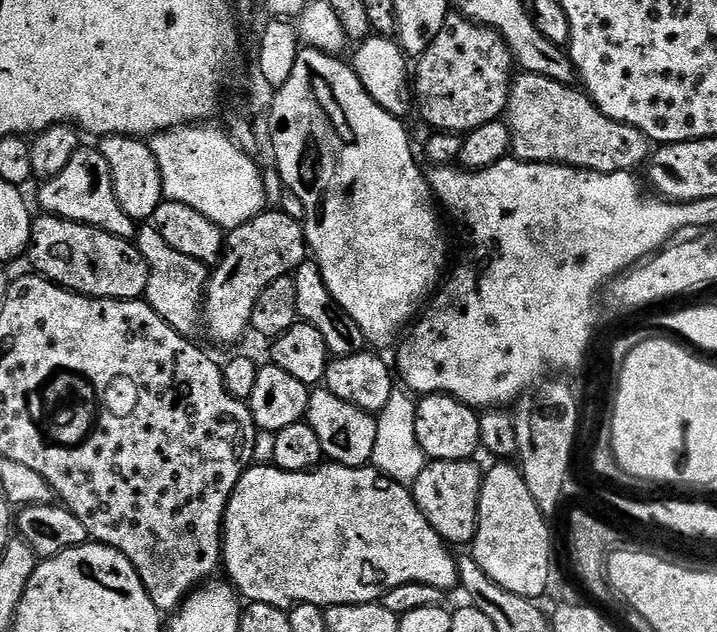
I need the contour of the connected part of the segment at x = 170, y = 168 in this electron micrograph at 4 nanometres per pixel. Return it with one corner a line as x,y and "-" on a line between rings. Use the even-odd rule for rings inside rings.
201,123
185,124
184,127
172,128
169,132
158,132
150,140
152,153
154,154
154,158
158,158
158,170
162,170
162,190
164,191
165,200
182,202
186,206
190,206
192,210
198,210
198,214
206,214
206,218
210,218
210,222
214,222
222,230
231,230
242,226
246,222
250,222
254,218
258,218
265,212
267,204
264,203
268,200
268,192
264,189
264,176
260,173
259,166
248,157
249,153
241,148
223,127
220,127
221,129
208,127
212,126
203,126

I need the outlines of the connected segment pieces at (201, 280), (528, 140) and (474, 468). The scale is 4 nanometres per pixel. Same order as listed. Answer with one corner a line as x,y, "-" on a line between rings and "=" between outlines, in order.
141,227
134,237
134,243
137,250
142,254
144,261
148,264
148,290
146,293
148,305
174,331
181,334
192,334
188,332
194,331
195,328
199,329
202,324
202,305
204,302
204,290
208,286
209,269
194,258
186,258
186,254
178,254
178,250
174,250
174,246
170,246
166,242
166,238
162,238
162,234
158,234
158,230
154,227
=
524,72
513,79
512,88
508,91
506,123
510,130
510,138
512,139
510,152
511,155
518,160
529,160
535,164
568,164
572,168
586,168
589,172
632,172
633,170
636,170
636,167
641,167
647,163
647,159
640,156
640,140
647,137
644,132
640,132
637,128
632,128
629,124
623,124
617,120
606,118
606,114
602,114
602,110
598,110
598,106
595,102
581,91
579,87
573,86
572,84
554,82
550,78
539,76
538,74
=
433,460
425,463
422,474
410,486
418,510
434,526
434,530
449,545
471,545
476,539
476,527
480,521
480,487
484,481
482,468
470,460

